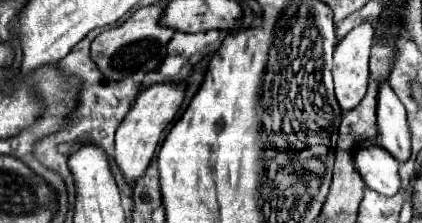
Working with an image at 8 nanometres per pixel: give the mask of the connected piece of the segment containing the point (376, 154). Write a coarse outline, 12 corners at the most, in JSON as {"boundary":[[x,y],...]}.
{"boundary":[[358,146],[354,164],[382,196],[400,190],[396,160],[380,146]]}

